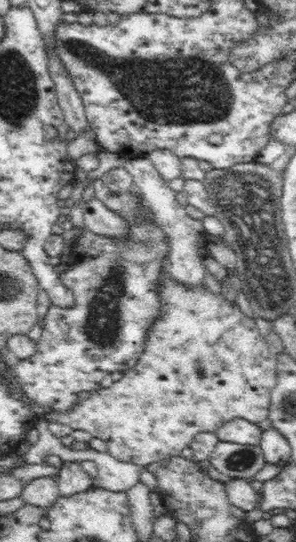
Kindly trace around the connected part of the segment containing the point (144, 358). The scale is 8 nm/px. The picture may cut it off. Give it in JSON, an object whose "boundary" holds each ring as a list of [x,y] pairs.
{"boundary":[[[163,271],[158,278],[159,293],[161,301],[161,314],[157,320],[153,320],[149,328],[147,338],[145,339],[145,350],[140,354],[141,358],[137,359],[136,365],[132,366],[125,374],[114,382],[108,389],[99,389],[90,392],[85,398],[80,398],[76,405],[68,411],[47,411],[45,413],[46,422],[62,424],[71,427],[73,430],[85,430],[91,436],[98,437],[105,442],[109,455],[113,458],[127,463],[133,463],[140,467],[148,464],[163,462],[170,457],[181,455],[183,448],[190,446],[194,436],[200,432],[213,432],[226,422],[233,419],[247,419],[249,422],[258,423],[268,418],[268,408],[271,400],[271,388],[276,385],[276,364],[277,359],[269,351],[269,342],[265,341],[265,336],[261,335],[261,330],[257,329],[255,320],[248,318],[241,312],[237,305],[229,303],[221,293],[211,293],[205,285],[185,285],[171,279],[167,271]]]}

